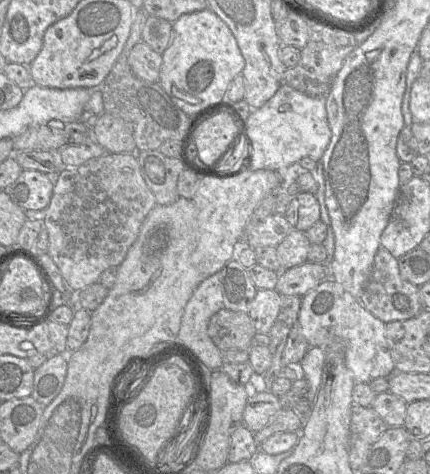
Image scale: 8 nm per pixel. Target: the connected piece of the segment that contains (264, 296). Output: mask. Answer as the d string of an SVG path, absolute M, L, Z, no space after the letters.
M258 289L248 312L257 333L269 334L280 311L282 295L276 289Z

